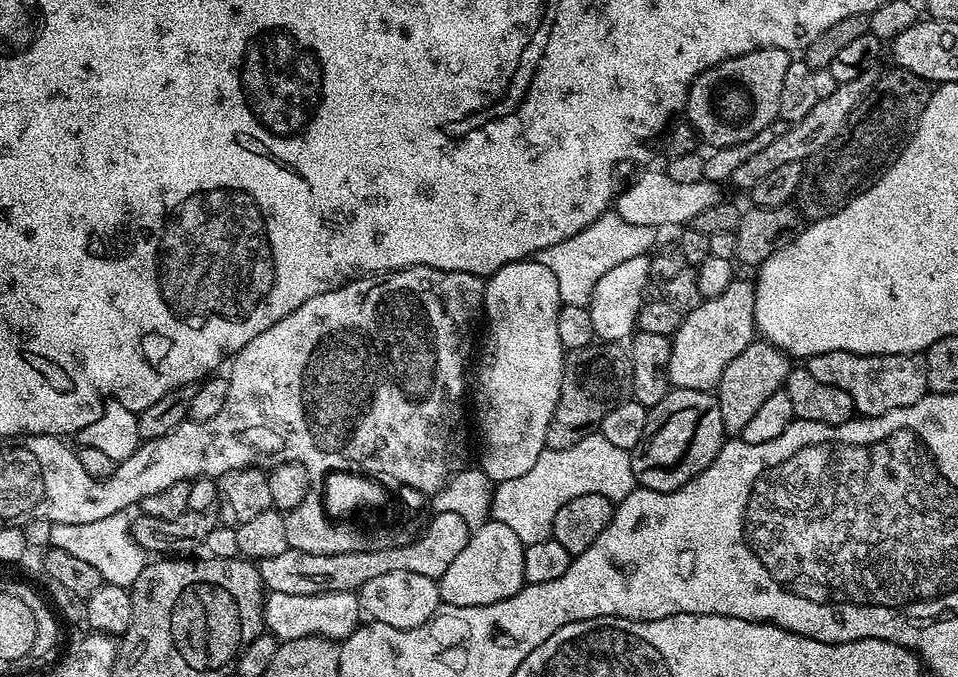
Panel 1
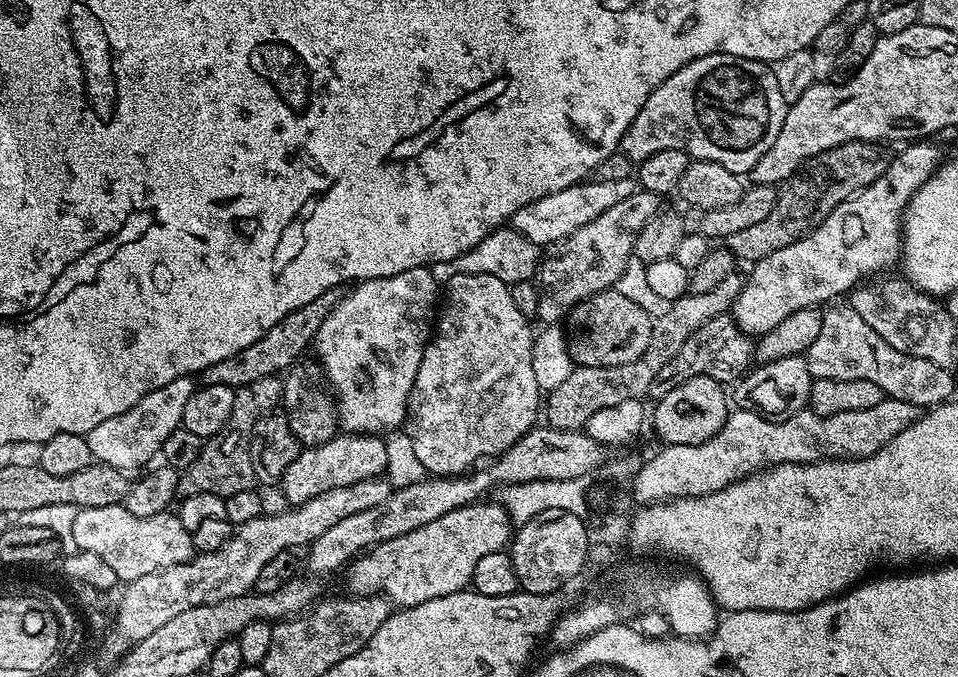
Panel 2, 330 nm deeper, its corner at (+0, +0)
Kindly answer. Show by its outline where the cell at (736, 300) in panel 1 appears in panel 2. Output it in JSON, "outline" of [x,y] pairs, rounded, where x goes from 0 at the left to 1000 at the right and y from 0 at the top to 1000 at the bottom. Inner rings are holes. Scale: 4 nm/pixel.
{"outline":[[[952,210],[949,219],[944,219],[934,232],[930,232],[927,250],[925,250],[920,260],[916,261],[912,269],[908,269],[908,275],[904,275],[897,284],[891,292],[887,292],[883,298],[879,298],[879,304],[875,304],[866,318],[861,322],[854,335],[852,335],[849,343],[841,346],[833,357],[825,357],[825,363],[816,363],[816,369],[808,369],[808,375],[804,375],[800,381],[788,386],[784,391],[785,403],[780,403],[779,412],[777,415],[777,427],[770,434],[770,440],[765,446],[762,456],[762,465],[765,473],[768,474],[768,480],[775,486],[775,489],[780,490],[782,496],[786,499],[792,499],[799,496],[804,487],[808,487],[808,482],[812,482],[812,476],[817,476],[818,471],[825,470],[825,464],[829,464],[829,458],[841,458],[842,455],[851,455],[853,452],[863,451],[865,446],[863,443],[868,443],[872,437],[877,437],[880,434],[888,433],[889,427],[895,424],[899,418],[898,408],[906,408],[909,402],[919,402],[922,396],[927,396],[931,388],[938,386],[942,378],[942,332],[944,329],[944,312],[948,309],[948,300],[952,295],[952,288],[959,281],[962,273],[971,261],[973,256],[981,247],[983,241],[983,229],[979,220],[973,214],[973,210]]]}

